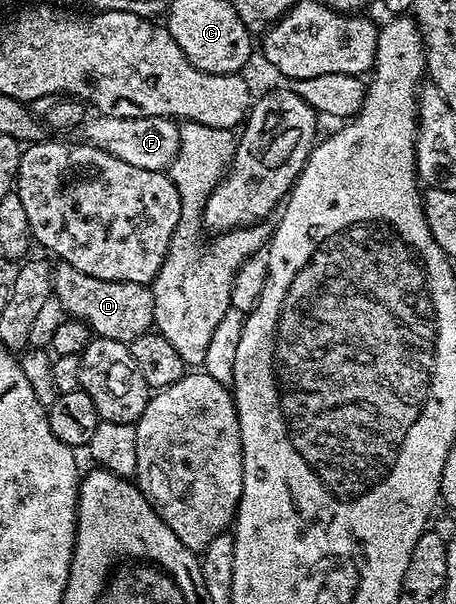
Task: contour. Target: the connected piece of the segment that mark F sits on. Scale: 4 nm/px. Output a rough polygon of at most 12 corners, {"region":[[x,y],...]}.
{"region":[[96,113],[77,134],[133,168],[166,171],[179,127]]}

